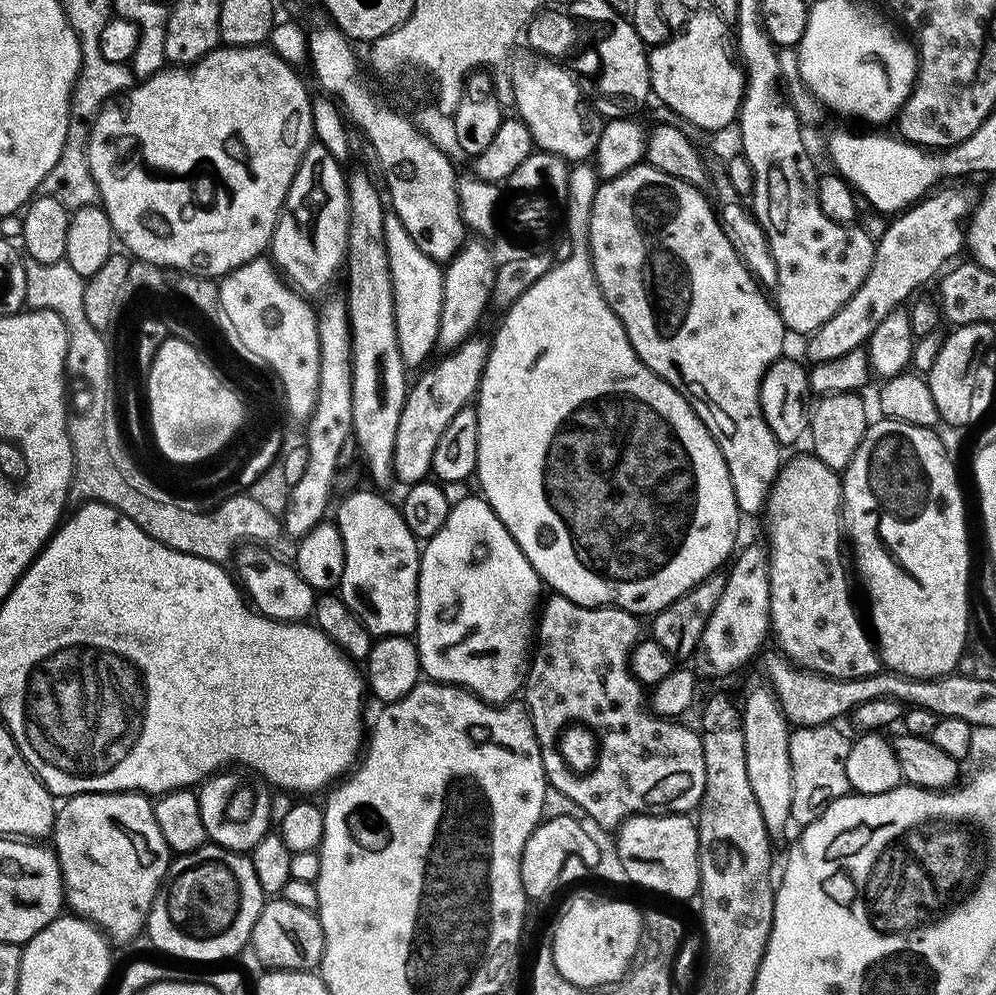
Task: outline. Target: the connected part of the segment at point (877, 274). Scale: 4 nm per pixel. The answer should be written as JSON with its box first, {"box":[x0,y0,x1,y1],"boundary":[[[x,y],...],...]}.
{"box":[807,182,978,364],"boundary":[[[968,182],[959,184],[962,184],[959,188],[939,189],[931,193],[893,219],[895,221],[875,243],[874,258],[864,285],[852,295],[846,306],[842,306],[842,310],[838,310],[838,314],[834,314],[834,318],[826,318],[826,322],[807,337],[812,364],[830,362],[830,358],[842,358],[842,354],[850,354],[850,350],[864,348],[875,328],[888,314],[899,309],[904,304],[903,300],[907,301],[913,295],[911,292],[915,288],[922,287],[932,275],[935,277],[950,258],[963,251],[966,221],[975,207],[978,190]]]}

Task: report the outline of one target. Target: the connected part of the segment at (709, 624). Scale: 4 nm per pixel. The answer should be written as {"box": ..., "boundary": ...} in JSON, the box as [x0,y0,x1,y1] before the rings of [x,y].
{"box":[699,541,771,676],"boundary":[[[763,541],[748,545],[729,565],[725,575],[725,586],[710,617],[706,619],[705,628],[699,642],[699,671],[708,676],[726,676],[748,661],[751,662],[765,647],[764,640],[771,631],[769,614],[769,552]]]}

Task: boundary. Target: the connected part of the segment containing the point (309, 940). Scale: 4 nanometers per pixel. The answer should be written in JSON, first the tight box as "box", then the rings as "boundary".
{"box":[250,898,324,972],"boundary":[[[279,898],[269,899],[258,914],[258,922],[254,922],[250,948],[256,951],[257,958],[268,970],[306,972],[319,969],[324,953],[324,931],[319,915]]]}

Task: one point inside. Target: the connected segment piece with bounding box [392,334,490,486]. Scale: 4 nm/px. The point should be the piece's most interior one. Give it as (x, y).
(450, 385)

